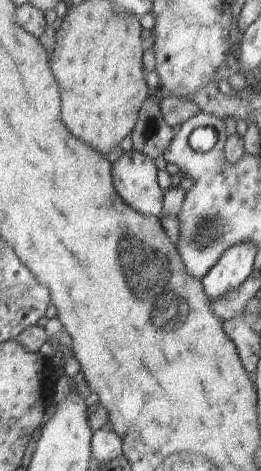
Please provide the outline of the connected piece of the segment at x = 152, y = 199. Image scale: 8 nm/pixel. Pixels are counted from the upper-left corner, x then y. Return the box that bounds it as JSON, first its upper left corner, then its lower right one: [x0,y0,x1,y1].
[112,151,164,217]

